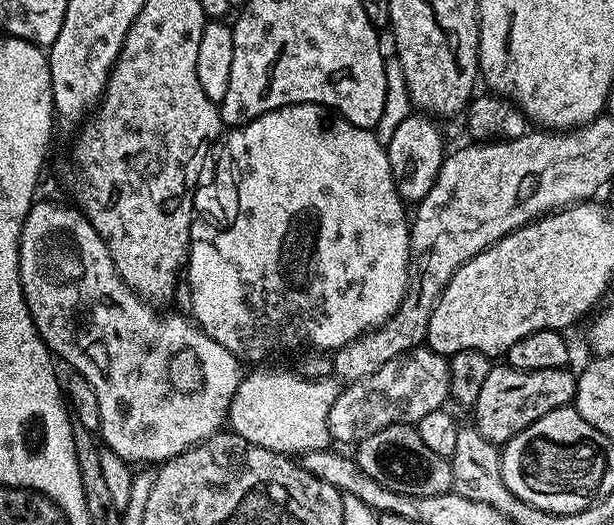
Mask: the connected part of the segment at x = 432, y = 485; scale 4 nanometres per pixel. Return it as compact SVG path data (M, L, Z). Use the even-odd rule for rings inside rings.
M393 424L384 430L376 430L376 434L368 434L368 438L359 440L356 445L356 459L360 470L364 470L368 478L376 478L380 486L388 486L388 490L396 490L400 494L435 496L449 492L454 487L449 459L441 457L440 454L431 451L430 447L424 446L423 439L420 438L416 428L409 424Z

